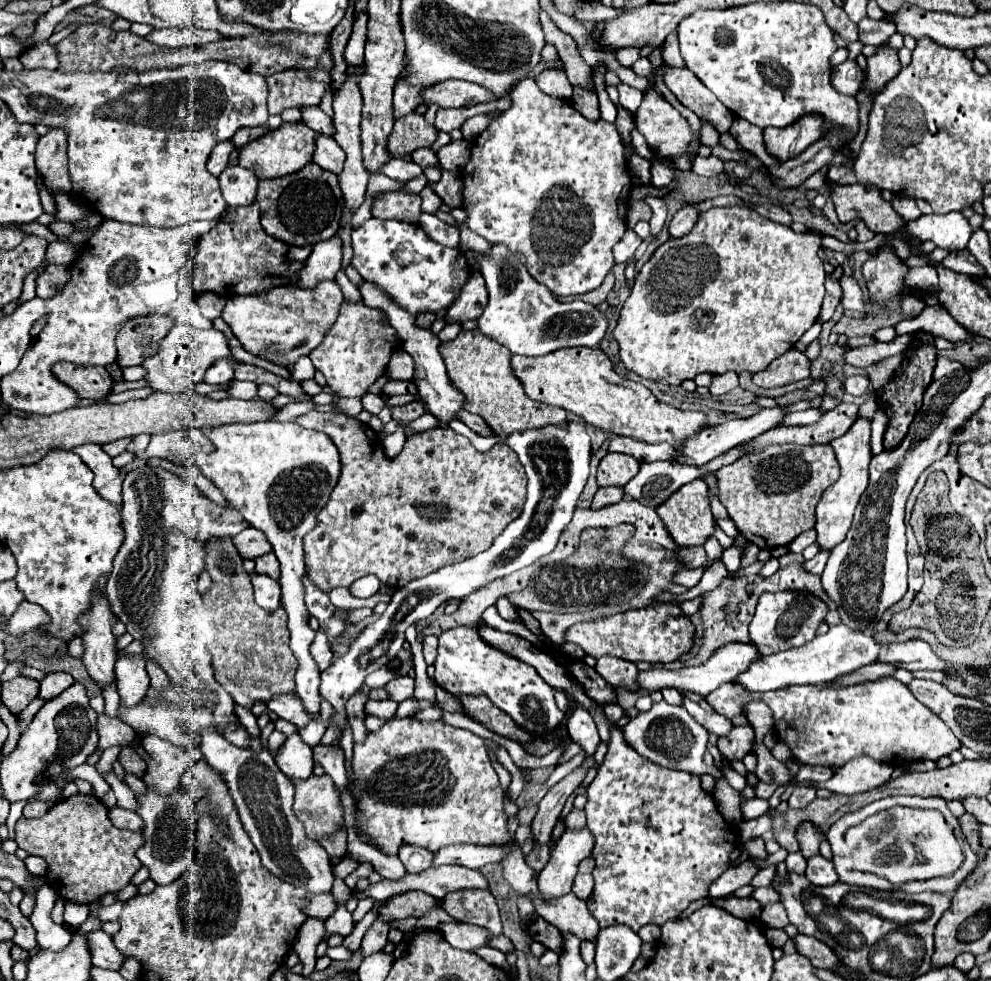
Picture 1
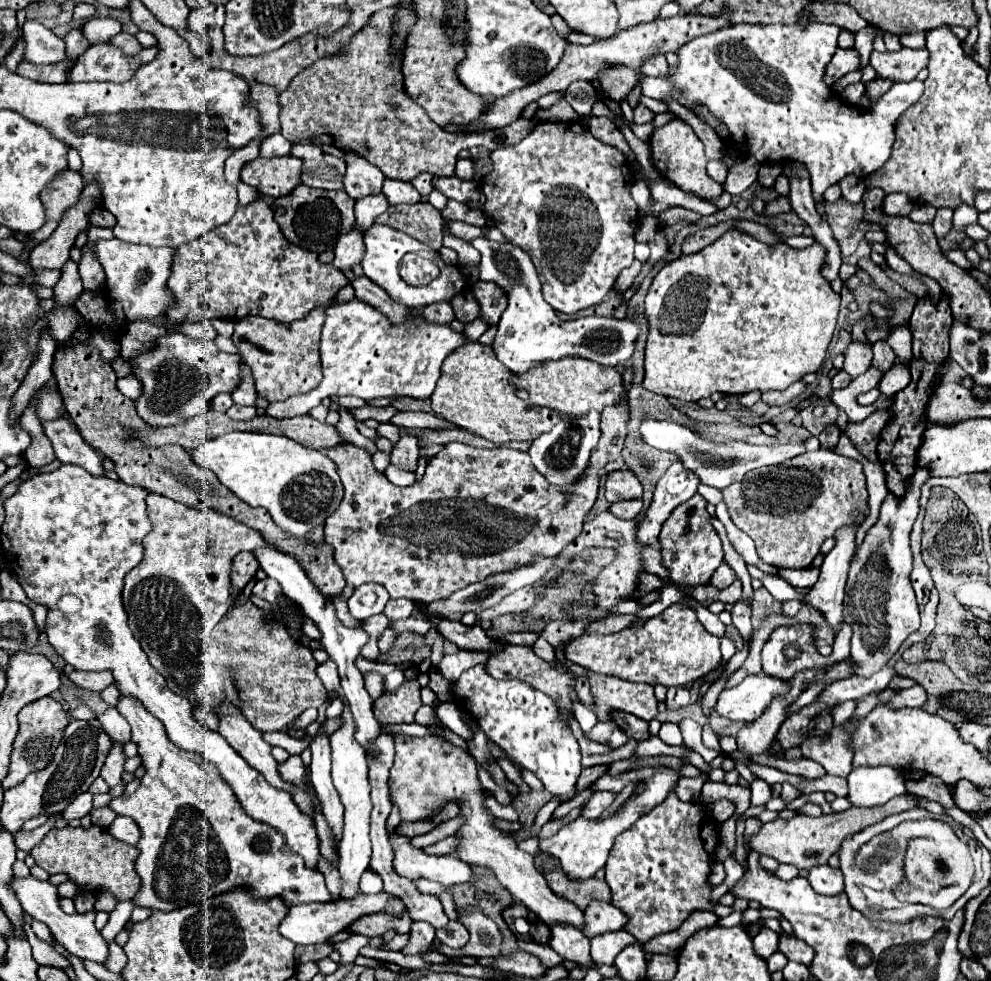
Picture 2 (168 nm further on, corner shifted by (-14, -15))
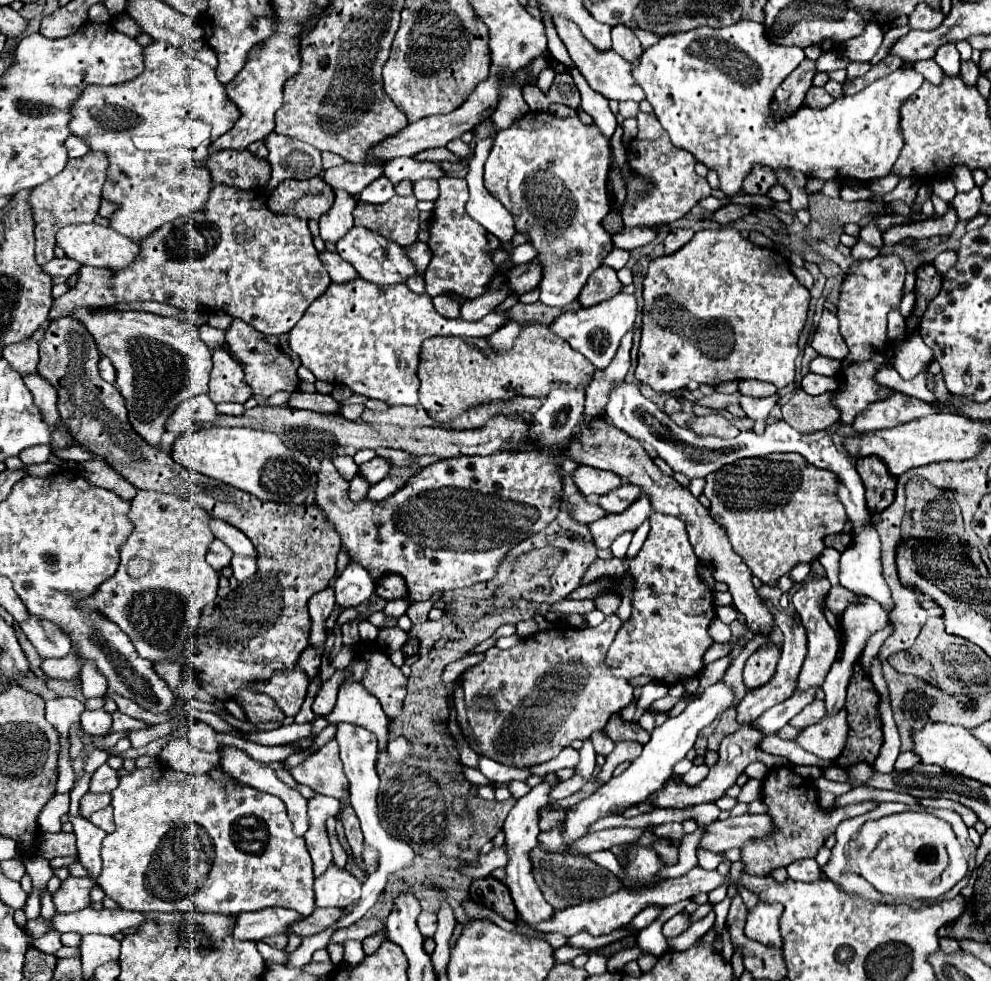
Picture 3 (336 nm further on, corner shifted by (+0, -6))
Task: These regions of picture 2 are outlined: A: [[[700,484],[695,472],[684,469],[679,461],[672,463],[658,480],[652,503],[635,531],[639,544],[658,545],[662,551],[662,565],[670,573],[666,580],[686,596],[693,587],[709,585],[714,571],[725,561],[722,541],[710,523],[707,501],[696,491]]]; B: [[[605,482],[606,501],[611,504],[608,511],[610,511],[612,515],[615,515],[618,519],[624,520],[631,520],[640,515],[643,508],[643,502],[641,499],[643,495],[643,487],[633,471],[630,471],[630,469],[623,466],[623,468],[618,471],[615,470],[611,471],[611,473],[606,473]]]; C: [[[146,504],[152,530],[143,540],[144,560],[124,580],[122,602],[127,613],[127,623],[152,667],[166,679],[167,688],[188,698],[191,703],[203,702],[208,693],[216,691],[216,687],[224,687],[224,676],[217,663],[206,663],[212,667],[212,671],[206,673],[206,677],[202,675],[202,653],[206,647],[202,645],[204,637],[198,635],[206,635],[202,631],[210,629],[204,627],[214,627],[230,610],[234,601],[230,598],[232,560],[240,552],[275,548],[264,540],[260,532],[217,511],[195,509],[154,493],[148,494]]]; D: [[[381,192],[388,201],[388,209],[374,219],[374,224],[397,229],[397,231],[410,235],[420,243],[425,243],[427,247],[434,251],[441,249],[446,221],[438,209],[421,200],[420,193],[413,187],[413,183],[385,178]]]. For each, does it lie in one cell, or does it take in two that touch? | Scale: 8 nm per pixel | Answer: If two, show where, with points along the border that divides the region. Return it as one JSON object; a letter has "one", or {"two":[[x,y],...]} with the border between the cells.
{"A":{"two":[[697,494],[684,500],[665,519],[660,527],[658,544]]},"B":{"two":[[640,498],[620,499],[610,503]]},"C":"one","D":{"two":[[420,199],[418,202],[411,204],[401,203],[388,206]]}}

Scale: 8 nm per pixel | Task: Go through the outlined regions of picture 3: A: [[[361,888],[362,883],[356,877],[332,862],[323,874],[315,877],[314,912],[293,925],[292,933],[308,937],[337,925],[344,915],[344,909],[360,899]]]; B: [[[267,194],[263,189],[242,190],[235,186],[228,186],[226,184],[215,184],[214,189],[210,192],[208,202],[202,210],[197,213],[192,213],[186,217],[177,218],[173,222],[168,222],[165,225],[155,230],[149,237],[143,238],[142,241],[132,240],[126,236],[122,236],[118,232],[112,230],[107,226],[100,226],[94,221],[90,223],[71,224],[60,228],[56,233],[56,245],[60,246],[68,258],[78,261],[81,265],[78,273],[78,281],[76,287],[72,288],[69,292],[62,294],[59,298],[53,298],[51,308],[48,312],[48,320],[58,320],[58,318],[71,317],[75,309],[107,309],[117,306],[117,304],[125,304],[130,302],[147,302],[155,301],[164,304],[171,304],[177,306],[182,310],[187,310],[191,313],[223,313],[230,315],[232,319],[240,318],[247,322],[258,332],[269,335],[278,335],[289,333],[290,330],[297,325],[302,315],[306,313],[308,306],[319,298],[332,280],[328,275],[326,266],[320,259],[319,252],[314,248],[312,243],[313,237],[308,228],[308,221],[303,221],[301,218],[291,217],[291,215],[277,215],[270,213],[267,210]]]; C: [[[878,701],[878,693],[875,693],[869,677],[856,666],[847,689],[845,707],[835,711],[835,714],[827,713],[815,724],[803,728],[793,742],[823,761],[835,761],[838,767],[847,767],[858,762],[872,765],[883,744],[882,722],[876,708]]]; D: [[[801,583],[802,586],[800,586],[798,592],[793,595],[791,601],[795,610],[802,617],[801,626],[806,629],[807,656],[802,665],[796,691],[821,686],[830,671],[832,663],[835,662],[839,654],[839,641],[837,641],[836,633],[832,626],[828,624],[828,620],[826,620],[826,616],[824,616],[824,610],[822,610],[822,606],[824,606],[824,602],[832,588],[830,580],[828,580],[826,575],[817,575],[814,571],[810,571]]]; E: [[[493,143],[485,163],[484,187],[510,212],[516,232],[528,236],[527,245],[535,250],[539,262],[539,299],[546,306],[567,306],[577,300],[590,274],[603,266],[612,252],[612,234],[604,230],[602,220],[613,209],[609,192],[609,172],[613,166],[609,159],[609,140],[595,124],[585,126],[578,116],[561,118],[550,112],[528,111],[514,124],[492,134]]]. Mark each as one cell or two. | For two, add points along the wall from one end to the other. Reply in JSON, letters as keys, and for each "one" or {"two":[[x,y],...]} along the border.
{"A":{"two":[[315,907],[337,906],[343,909]]},"B":{"two":[[139,241],[140,253],[127,268],[110,270],[81,265]]},"C":{"two":[[845,707],[846,725],[848,727],[846,741],[839,756],[834,760]]},"D":"one","E":"one"}

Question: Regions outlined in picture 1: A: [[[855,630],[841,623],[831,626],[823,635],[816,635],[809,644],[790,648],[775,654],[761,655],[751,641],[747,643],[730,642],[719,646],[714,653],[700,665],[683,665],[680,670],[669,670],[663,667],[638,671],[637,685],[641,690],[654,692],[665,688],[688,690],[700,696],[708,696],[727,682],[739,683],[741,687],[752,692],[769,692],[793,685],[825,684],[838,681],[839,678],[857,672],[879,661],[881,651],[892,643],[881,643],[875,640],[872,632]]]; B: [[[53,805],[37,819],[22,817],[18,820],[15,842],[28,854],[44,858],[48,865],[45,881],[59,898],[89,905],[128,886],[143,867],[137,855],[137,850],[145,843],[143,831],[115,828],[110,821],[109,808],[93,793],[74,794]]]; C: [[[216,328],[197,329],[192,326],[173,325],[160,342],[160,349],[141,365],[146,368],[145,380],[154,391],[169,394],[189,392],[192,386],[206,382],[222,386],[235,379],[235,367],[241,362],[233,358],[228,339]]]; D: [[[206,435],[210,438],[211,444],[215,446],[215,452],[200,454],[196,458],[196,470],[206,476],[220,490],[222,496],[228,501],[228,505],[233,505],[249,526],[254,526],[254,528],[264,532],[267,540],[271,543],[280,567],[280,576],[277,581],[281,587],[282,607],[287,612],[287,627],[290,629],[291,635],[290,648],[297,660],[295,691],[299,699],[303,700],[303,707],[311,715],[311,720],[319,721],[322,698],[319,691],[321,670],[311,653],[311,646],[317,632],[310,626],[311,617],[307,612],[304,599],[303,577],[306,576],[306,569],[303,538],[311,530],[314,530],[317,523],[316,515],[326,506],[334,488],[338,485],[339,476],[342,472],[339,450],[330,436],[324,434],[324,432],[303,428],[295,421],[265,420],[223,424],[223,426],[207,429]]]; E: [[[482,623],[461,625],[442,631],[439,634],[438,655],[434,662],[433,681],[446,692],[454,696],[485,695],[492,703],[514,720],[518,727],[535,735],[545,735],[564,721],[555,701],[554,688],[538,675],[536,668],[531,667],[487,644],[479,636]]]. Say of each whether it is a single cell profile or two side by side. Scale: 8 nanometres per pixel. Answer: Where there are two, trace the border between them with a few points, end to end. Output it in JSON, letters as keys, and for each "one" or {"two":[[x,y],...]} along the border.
{"A":{"two":[[761,656],[748,668],[735,681]]},"B":"one","C":{"two":[[230,355],[218,358],[204,372],[203,380]]},"D":"one","E":"one"}

